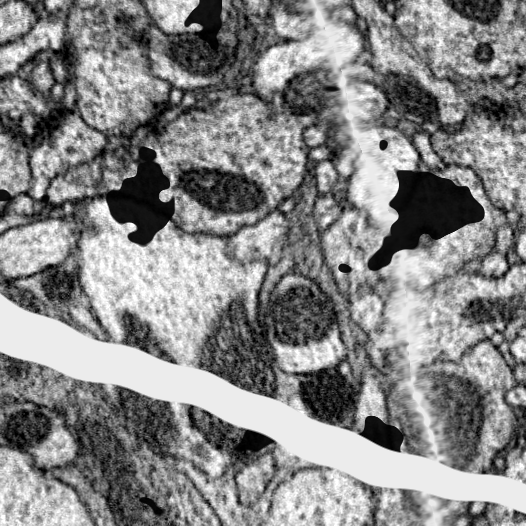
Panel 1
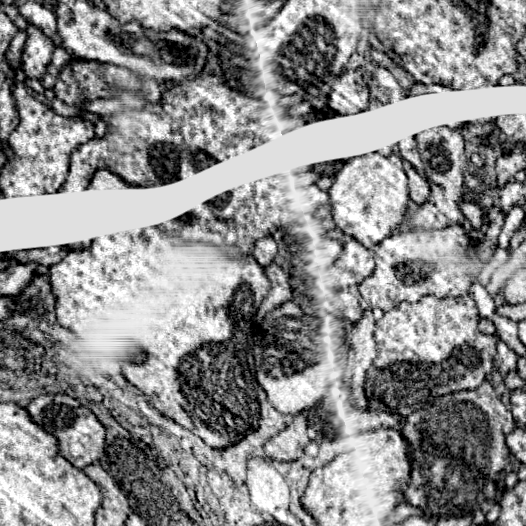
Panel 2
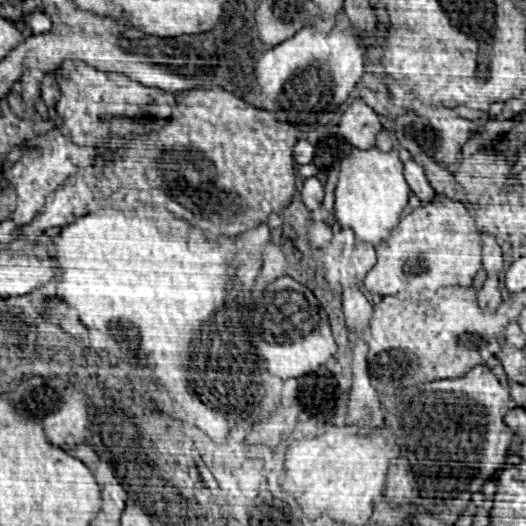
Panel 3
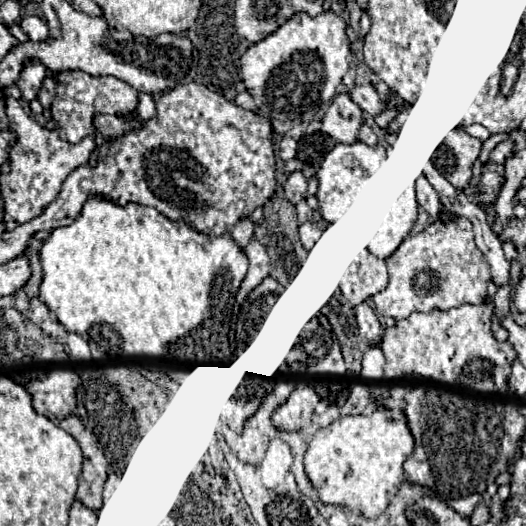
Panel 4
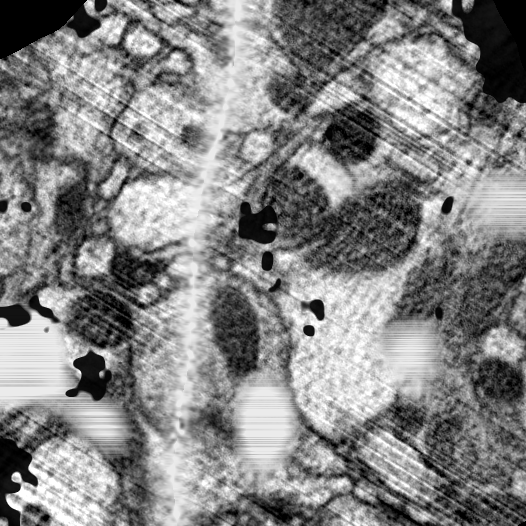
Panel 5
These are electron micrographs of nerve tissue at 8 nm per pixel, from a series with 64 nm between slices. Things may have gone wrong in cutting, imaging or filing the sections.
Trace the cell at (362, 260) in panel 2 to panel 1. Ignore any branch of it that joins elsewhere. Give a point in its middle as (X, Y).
(356, 256)

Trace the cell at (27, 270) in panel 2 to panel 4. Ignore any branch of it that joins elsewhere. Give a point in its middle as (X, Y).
(218, 162)

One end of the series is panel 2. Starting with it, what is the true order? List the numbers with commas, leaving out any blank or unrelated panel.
2, 4, 3, 5, 1

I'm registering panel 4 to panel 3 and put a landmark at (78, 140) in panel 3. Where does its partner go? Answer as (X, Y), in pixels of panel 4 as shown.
(74, 145)

